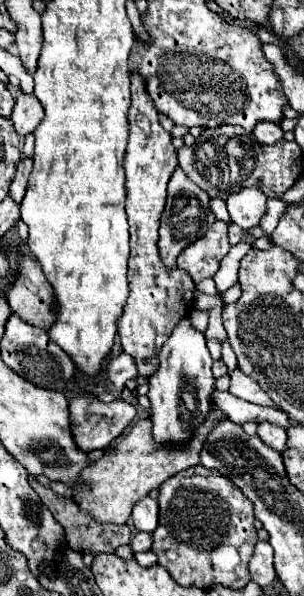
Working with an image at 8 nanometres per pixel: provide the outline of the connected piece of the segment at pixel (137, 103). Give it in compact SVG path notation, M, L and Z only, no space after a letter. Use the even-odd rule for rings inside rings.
M139 74L131 76L131 108L129 108L129 124L131 124L131 132L129 132L129 144L125 150L125 160L123 160L123 168L125 168L125 186L127 186L127 198L125 198L125 212L127 212L127 220L129 220L129 236L131 236L131 256L129 256L129 298L123 310L123 316L119 320L119 338L121 338L121 346L127 354L131 354L135 358L135 364L139 368L139 376L151 376L155 372L155 366L159 362L159 352L161 346L165 344L165 340L171 336L173 328L179 324L179 320L187 314L193 312L193 290L195 290L195 282L193 278L185 272L185 270L169 270L161 258L159 258L159 218L165 206L165 198L167 198L167 182L177 166L177 152L171 144L171 134L167 130L163 130L163 126L157 120L157 110L149 98L149 94L145 94L145 82ZM135 114L145 114L151 120L151 136L147 138L145 132L135 124Z

